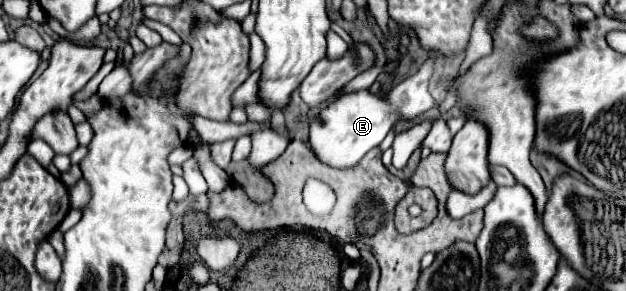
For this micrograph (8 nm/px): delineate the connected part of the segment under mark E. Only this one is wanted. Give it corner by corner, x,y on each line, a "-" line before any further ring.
425,61
417,75
403,79
391,87
381,87
381,93
371,93
371,89
361,89
339,97
339,101
331,103
317,121
309,127
309,143
315,155
331,165
331,167
351,167
361,161
361,157
377,147
391,129
397,127
399,121
413,121
421,113
433,108
433,99
429,95
429,79
433,75
431,61

